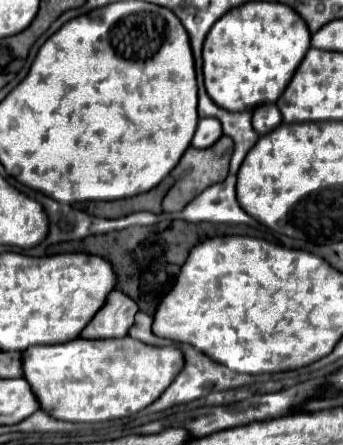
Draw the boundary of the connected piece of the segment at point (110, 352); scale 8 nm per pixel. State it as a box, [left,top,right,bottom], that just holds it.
[23,336,183,422]

